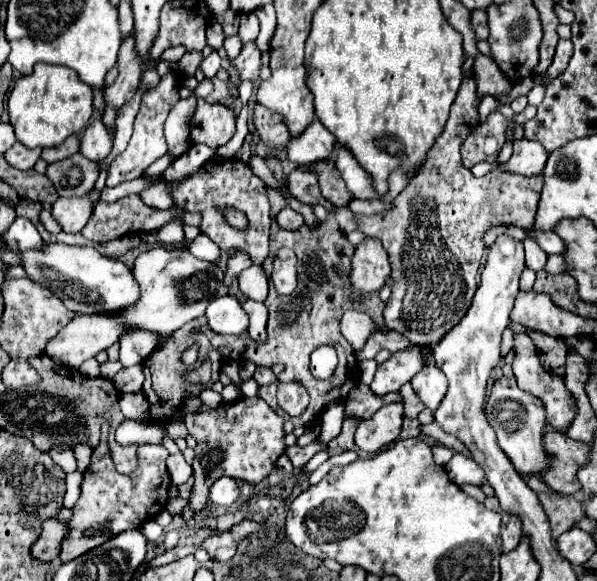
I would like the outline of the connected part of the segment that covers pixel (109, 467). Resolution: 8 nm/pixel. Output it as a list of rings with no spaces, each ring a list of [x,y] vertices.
[[[102,437],[98,449],[92,451],[88,469],[84,471],[84,479],[80,483],[80,499],[72,507],[68,533],[60,545],[62,563],[72,561],[94,547],[100,547],[104,541],[116,537],[116,533],[138,529],[166,507],[168,491],[172,485],[166,471],[166,457],[168,451],[162,445],[138,445],[138,467],[130,475],[122,475],[112,463],[106,437]]]

